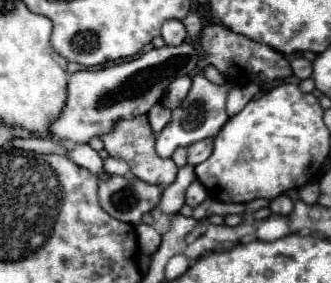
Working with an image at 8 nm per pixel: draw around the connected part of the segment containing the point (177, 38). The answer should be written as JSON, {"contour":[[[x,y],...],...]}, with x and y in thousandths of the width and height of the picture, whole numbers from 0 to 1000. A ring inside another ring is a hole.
{"contour":[[[508,67],[489,88],[489,131],[495,131],[502,159],[550,159],[562,145],[562,102],[556,102],[550,74]]]}

